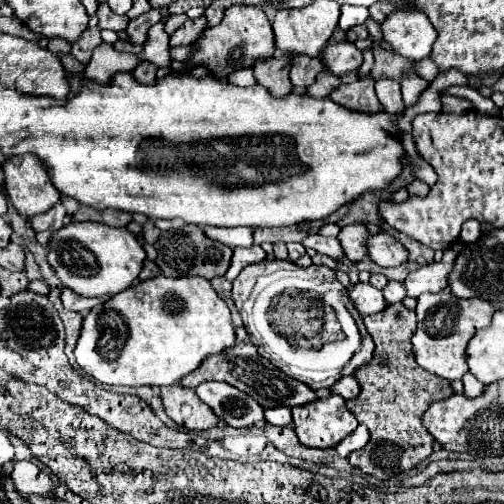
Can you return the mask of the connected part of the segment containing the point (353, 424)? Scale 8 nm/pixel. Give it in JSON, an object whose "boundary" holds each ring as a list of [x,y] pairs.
{"boundary":[[[336,393],[302,407],[294,407],[292,417],[294,431],[306,447],[334,447],[358,427],[358,421],[346,409],[344,399]]]}

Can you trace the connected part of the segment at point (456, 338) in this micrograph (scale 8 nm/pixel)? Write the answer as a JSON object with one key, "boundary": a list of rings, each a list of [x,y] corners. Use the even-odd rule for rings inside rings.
{"boundary":[[[446,287],[438,293],[426,293],[418,297],[418,329],[414,333],[412,345],[414,355],[418,359],[418,365],[428,369],[430,373],[436,373],[444,379],[462,379],[462,375],[468,371],[466,363],[466,347],[468,341],[474,337],[474,333],[492,321],[494,307],[484,299],[458,299],[452,295],[452,291]]]}

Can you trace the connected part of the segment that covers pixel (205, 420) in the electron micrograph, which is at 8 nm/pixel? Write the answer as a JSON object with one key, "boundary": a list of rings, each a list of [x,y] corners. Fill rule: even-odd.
{"boundary":[[[176,383],[174,387],[160,387],[160,395],[166,415],[188,431],[204,431],[218,423],[214,411],[204,401],[200,401],[194,389],[186,389]]]}

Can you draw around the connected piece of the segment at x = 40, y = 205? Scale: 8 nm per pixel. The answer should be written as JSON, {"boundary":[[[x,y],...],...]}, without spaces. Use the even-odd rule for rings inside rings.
{"boundary":[[[22,155],[22,159],[4,163],[4,175],[4,189],[24,219],[42,215],[60,201],[58,189],[50,183],[50,177],[34,155]]]}

